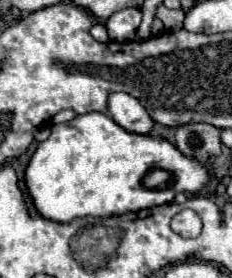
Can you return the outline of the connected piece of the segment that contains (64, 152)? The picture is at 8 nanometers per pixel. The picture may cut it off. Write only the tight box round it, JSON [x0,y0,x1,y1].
[26,111,212,223]

